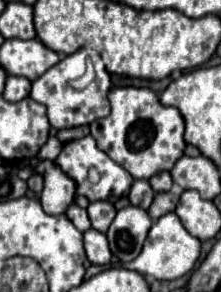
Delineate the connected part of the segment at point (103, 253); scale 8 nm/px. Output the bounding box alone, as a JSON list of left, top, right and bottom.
[84,229,112,263]

